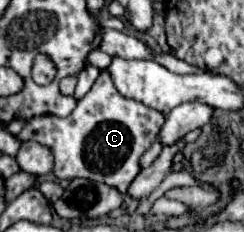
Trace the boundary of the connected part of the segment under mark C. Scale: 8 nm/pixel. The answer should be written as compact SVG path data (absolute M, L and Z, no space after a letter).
M102 71L92 89L82 97L68 117L32 117L20 131L22 141L40 141L54 153L54 175L58 179L92 179L106 185L116 185L122 193L128 191L134 177L140 173L140 157L158 139L164 115L140 101L122 97L112 83L108 71Z

